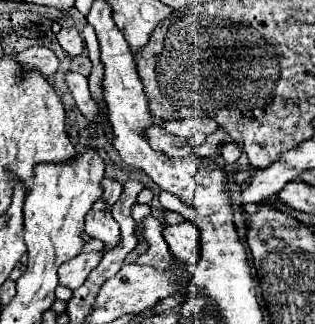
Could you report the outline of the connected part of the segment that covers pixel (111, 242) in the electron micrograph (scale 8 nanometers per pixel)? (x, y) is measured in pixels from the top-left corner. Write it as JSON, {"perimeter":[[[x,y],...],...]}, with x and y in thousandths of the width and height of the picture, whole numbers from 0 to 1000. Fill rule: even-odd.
{"perimeter":[[[314,611],[270,667],[270,716],[289,735],[314,735],[333,747],[327,778],[340,778],[378,747],[378,691],[365,685],[346,630],[327,611]]]}

